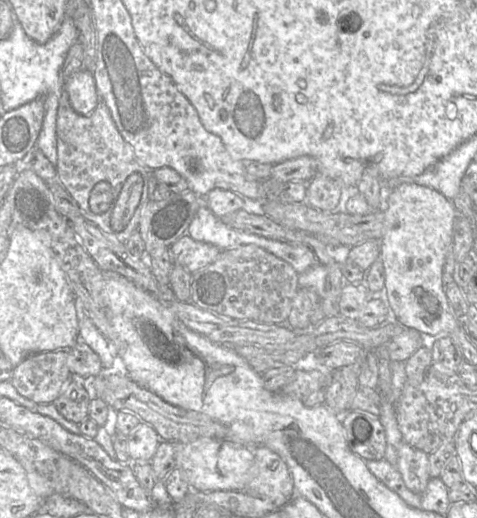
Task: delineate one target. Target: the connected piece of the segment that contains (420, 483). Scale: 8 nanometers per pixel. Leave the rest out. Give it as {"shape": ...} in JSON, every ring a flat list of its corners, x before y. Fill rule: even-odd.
{"shape":[[401,441,397,450,396,468,410,491,422,493,426,489,431,478,426,453]]}

